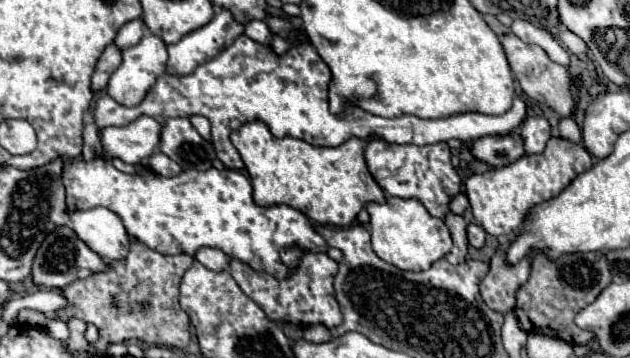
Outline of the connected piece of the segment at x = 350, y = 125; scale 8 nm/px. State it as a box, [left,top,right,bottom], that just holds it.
[93,34,527,170]

